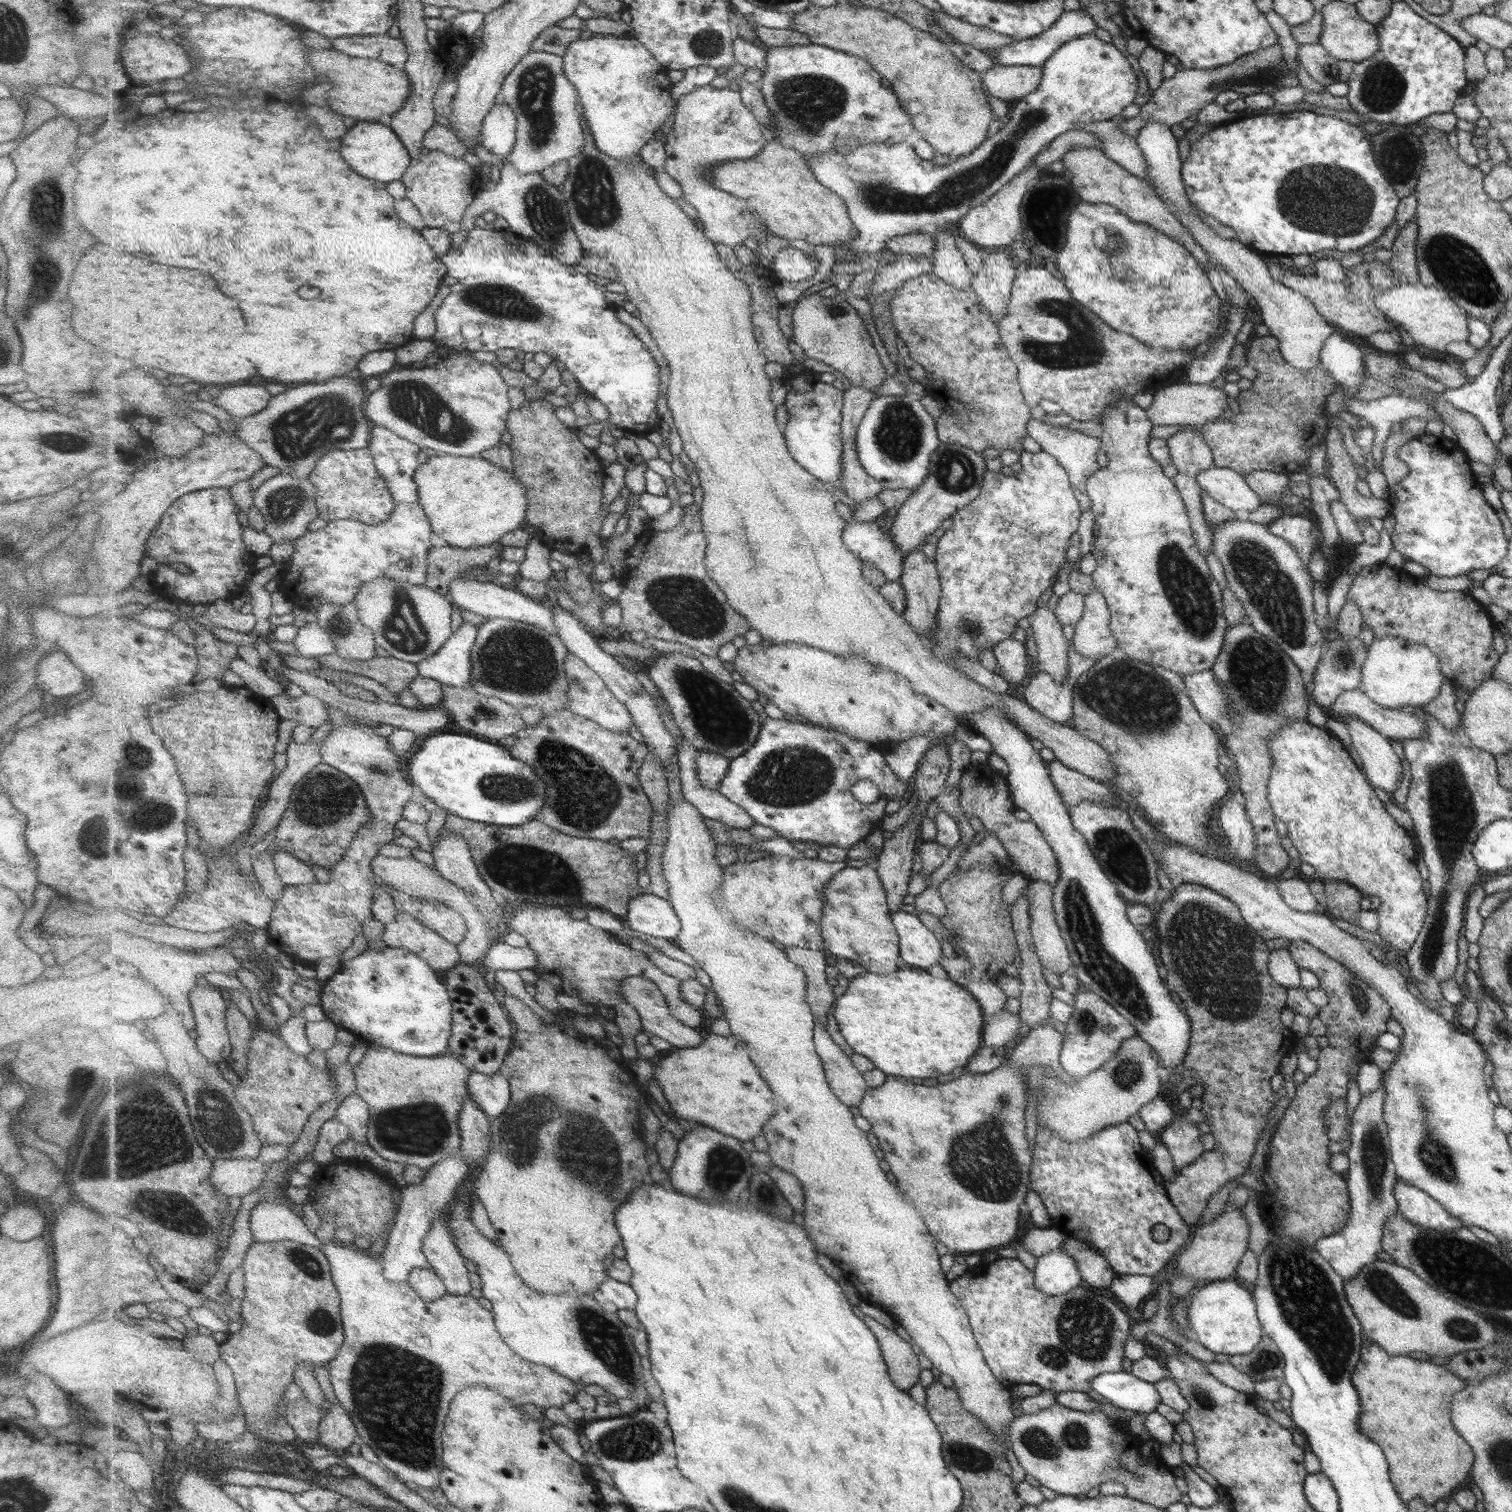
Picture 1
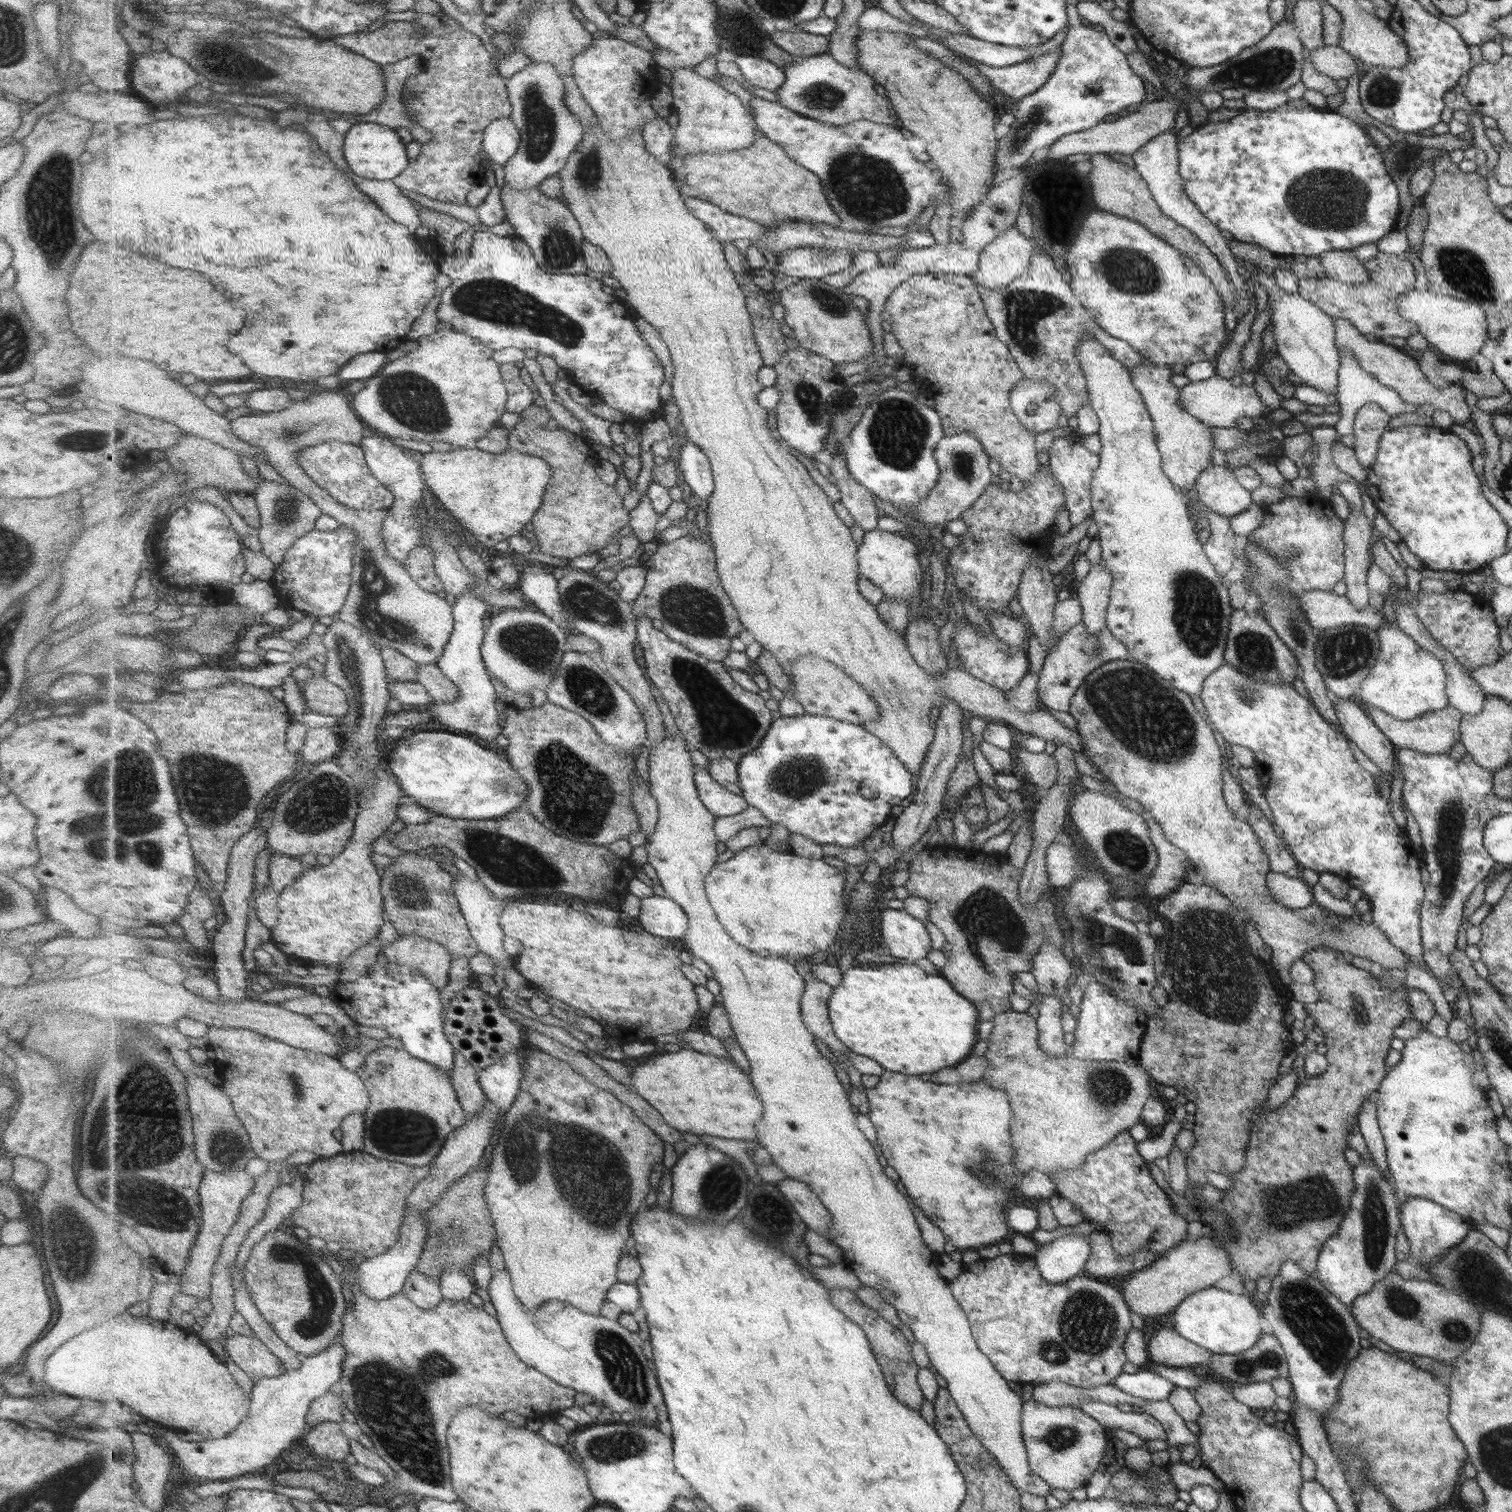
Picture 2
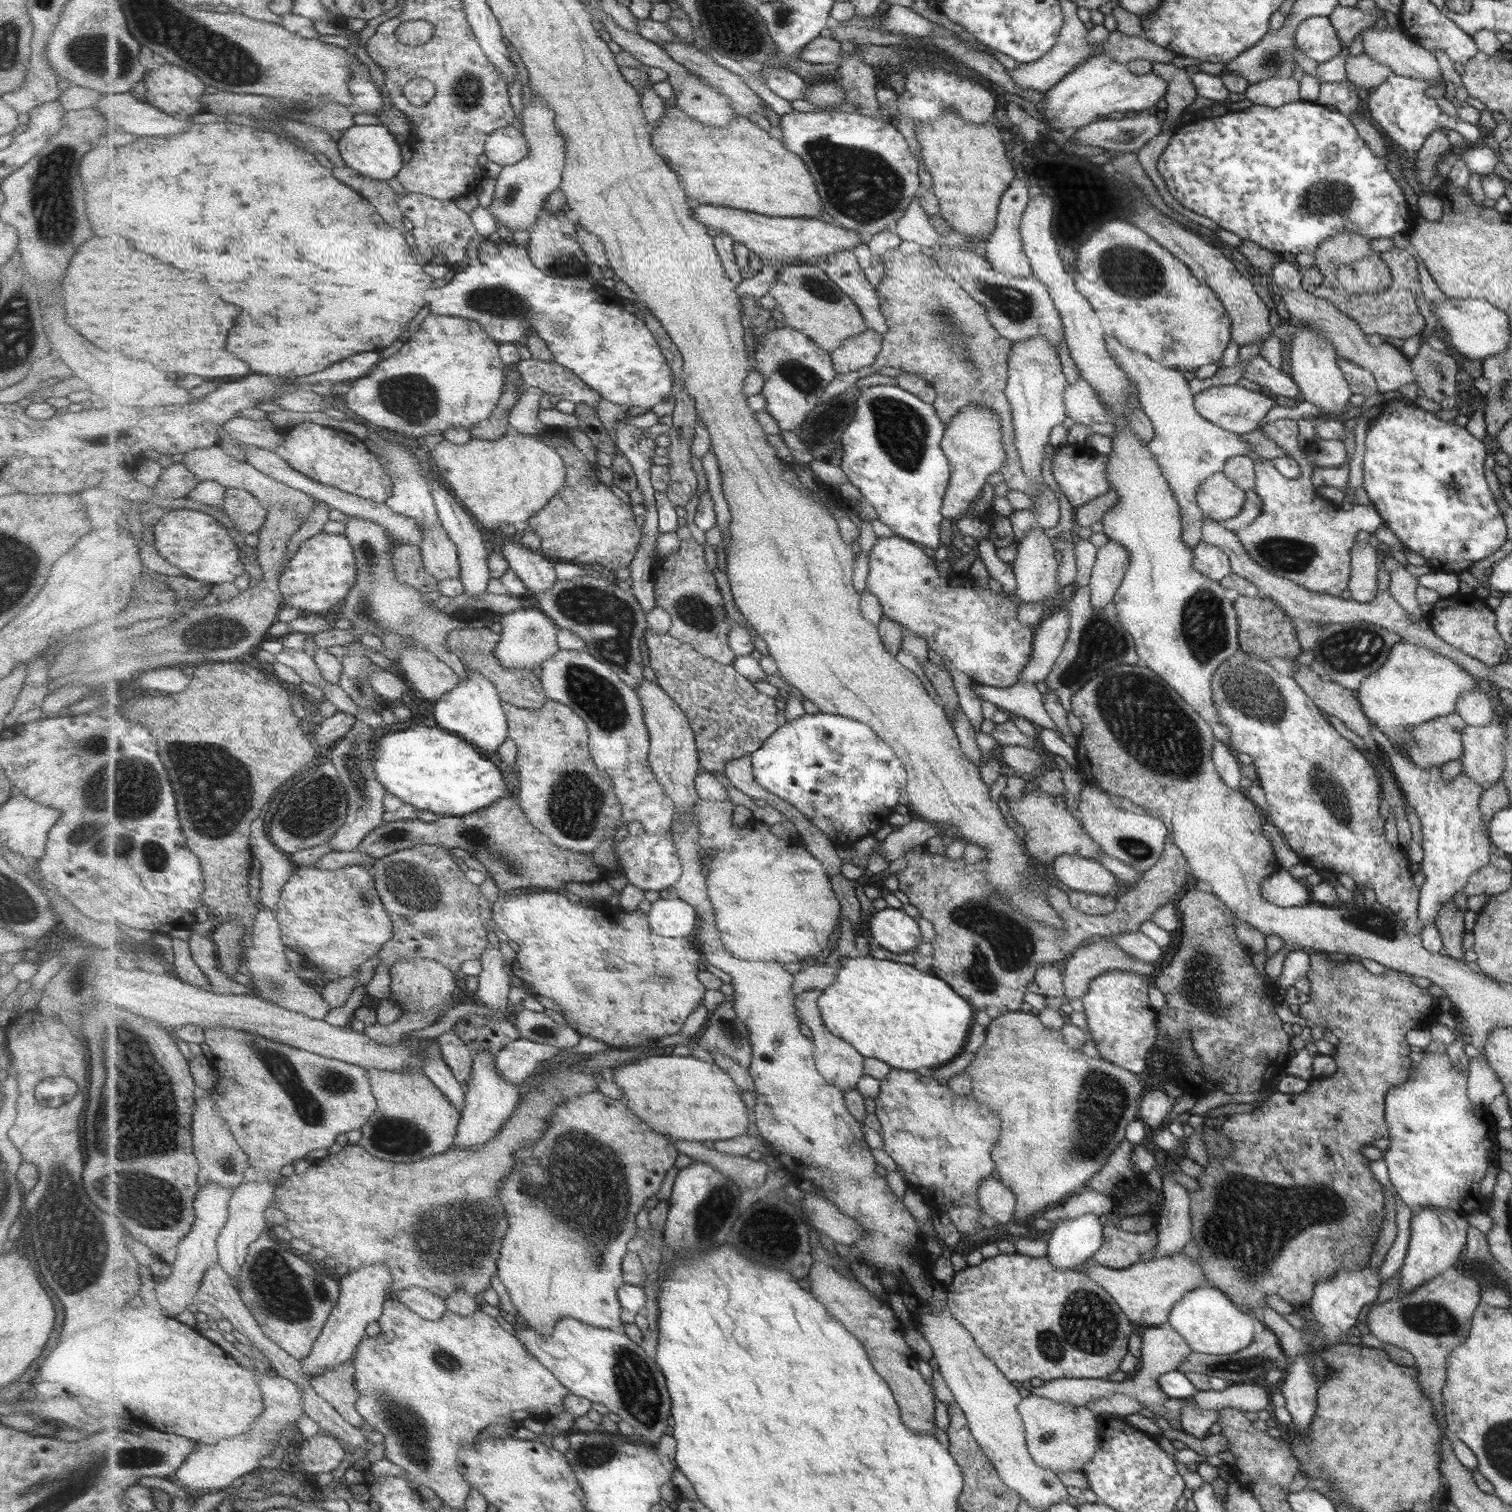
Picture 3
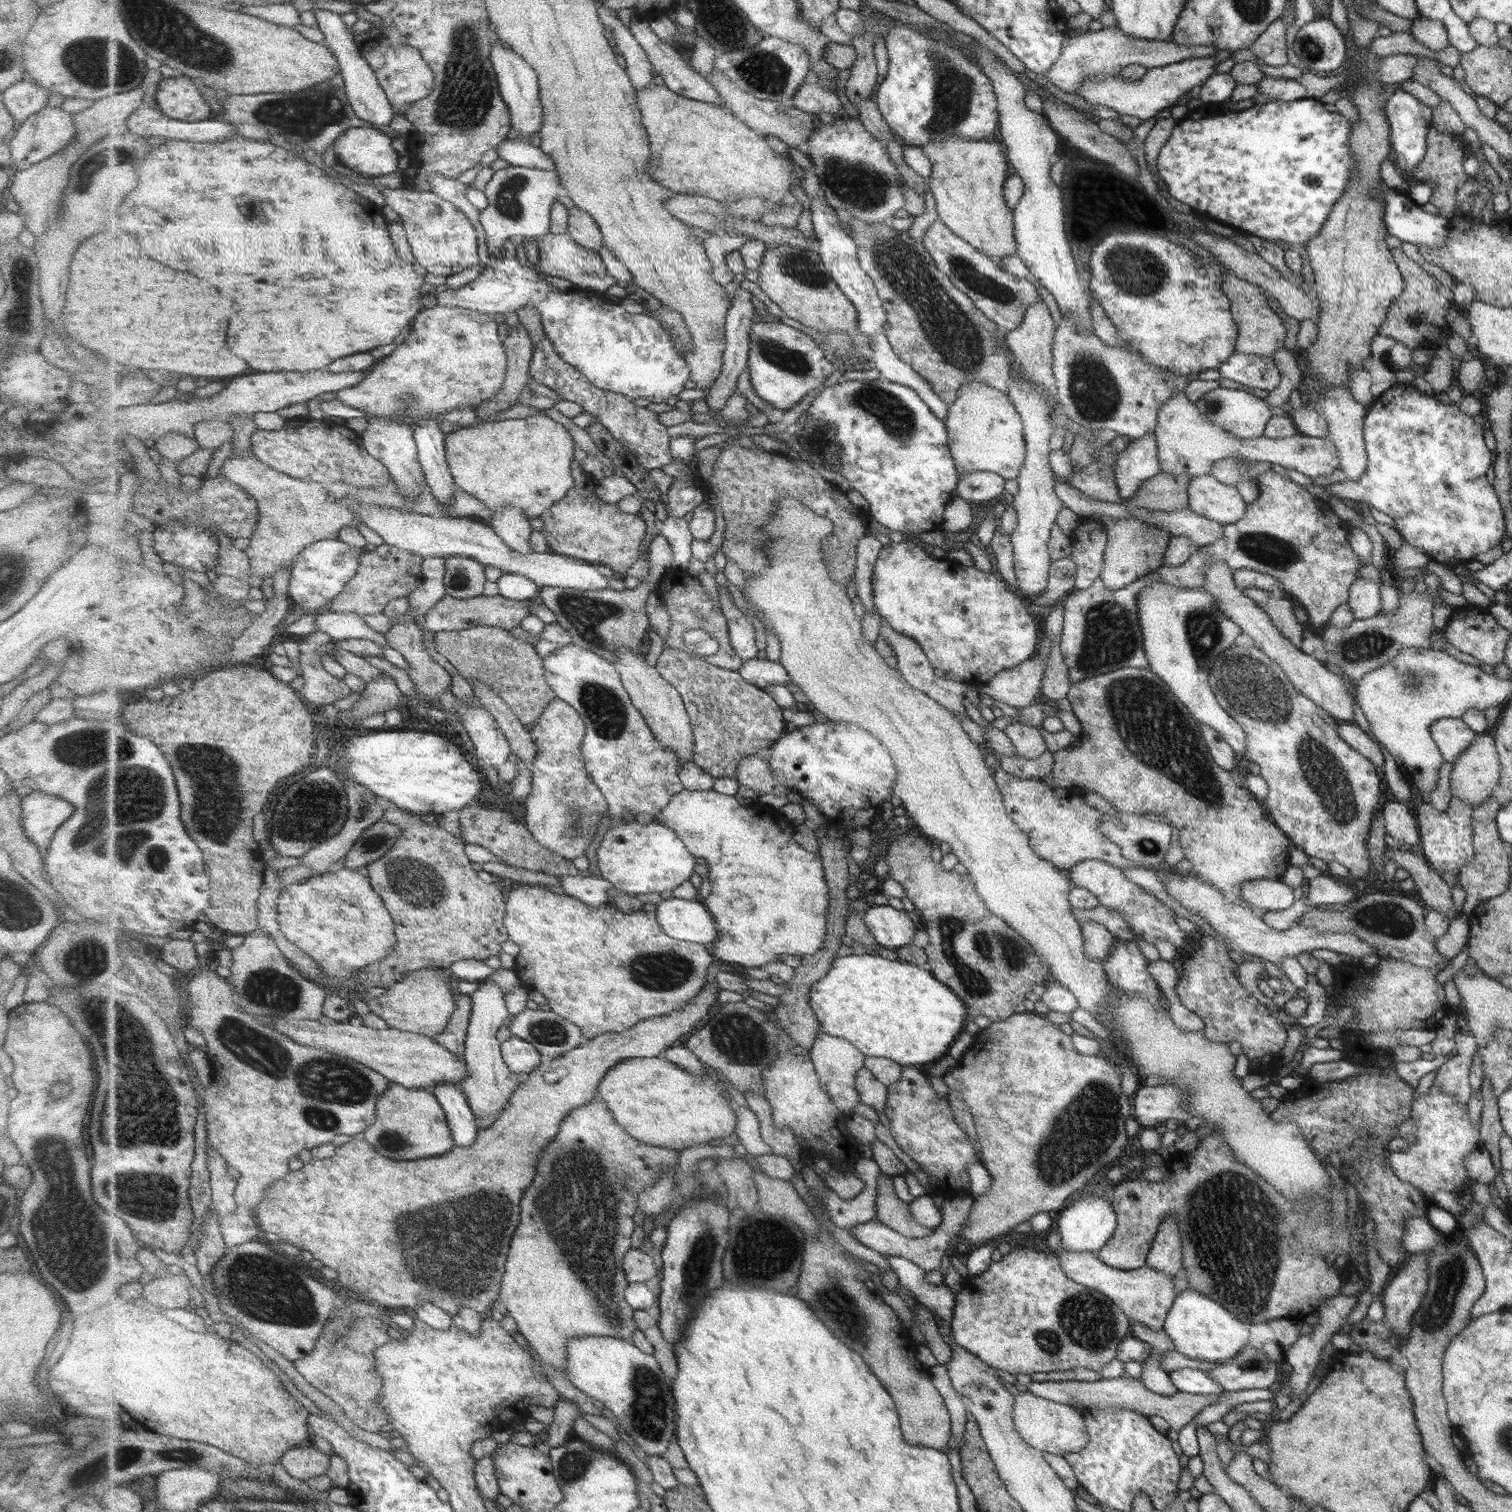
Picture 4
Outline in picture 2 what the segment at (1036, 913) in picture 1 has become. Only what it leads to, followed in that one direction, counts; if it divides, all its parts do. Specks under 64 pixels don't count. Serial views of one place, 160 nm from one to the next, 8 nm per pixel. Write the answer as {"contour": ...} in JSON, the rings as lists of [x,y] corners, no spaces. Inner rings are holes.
{"contour":[[[1053,943],[1039,945],[1033,956],[1030,972],[1038,991],[1045,996],[1062,996],[1066,992],[1068,980],[1075,973],[1075,966],[1065,959],[1061,949]]]}

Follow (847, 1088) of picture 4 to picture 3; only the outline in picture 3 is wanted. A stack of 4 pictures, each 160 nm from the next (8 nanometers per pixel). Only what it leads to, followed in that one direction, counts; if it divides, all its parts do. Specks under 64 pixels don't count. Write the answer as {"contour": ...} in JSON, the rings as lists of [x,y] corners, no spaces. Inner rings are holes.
{"contour":[[[823,990],[807,991],[797,995],[797,1010],[800,1012],[802,1022],[808,1026],[812,1032],[816,1049],[815,1056],[818,1069],[821,1074],[835,1086],[838,1086],[843,1092],[845,1090],[857,1090],[858,1082],[865,1075],[864,1062],[866,1057],[859,1054],[859,1051],[851,1046],[851,1043],[845,1042],[842,1038],[835,1036],[824,1021],[822,1010],[819,1008],[819,999],[823,994]]]}

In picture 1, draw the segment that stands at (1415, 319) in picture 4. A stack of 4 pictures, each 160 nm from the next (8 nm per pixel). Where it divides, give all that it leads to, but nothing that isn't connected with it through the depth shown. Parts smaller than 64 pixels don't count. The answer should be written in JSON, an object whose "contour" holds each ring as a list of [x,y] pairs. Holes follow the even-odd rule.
{"contour":[[[1373,260],[1369,263],[1359,263],[1350,267],[1345,271],[1343,278],[1343,292],[1341,292],[1341,282],[1337,282],[1339,290],[1335,294],[1331,294],[1331,290],[1327,290],[1327,286],[1321,286],[1317,278],[1303,278],[1303,276],[1283,276],[1279,283],[1283,282],[1285,286],[1291,286],[1293,290],[1299,290],[1309,302],[1315,306],[1315,311],[1323,316],[1323,320],[1331,323],[1339,329],[1347,332],[1353,332],[1358,336],[1367,336],[1373,332],[1391,332],[1396,335],[1398,327],[1375,307],[1374,298],[1383,292],[1397,285],[1397,281],[1393,279],[1393,273],[1389,266],[1383,262]]]}

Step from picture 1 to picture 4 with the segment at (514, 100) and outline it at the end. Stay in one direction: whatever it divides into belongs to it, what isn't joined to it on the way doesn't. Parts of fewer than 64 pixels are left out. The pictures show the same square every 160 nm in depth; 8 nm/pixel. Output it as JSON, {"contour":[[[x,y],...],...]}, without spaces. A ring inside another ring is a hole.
{"contour":[[[509,166],[496,171],[485,186],[489,201],[480,221],[493,256],[504,256],[503,244],[517,236],[543,238],[550,233],[551,211],[557,196],[562,193],[562,180],[557,171]]]}

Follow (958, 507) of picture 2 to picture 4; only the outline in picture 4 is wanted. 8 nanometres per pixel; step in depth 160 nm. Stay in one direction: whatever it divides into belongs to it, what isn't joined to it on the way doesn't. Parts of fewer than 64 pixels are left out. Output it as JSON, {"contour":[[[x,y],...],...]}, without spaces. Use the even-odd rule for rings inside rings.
{"contour":[[[967,383],[958,390],[957,398],[948,406],[944,422],[946,433],[949,435],[949,451],[951,458],[954,459],[957,474],[992,472],[1004,478],[1005,481],[1015,481],[1026,454],[1026,447],[1022,437],[1021,418],[1015,412],[1014,405],[1007,395],[982,383]]]}

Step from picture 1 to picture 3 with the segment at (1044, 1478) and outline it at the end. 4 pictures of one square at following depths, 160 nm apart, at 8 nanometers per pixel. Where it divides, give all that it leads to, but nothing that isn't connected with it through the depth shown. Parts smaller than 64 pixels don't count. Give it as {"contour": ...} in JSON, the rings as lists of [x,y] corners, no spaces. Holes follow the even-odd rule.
{"contour":[[[1030,1394],[1018,1402],[1018,1413],[1022,1415],[1026,1449],[1030,1457],[1038,1466],[1055,1474],[1081,1471],[1098,1450],[1100,1426],[1097,1426],[1095,1416],[1086,1406],[1059,1404]]]}

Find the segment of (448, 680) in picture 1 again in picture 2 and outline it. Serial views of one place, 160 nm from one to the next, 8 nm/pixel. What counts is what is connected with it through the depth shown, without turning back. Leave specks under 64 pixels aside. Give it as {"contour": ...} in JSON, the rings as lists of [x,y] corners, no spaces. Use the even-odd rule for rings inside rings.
{"contour":[[[472,586],[468,592],[464,592],[457,598],[453,608],[455,628],[436,664],[441,672],[444,672],[444,675],[461,689],[462,698],[440,706],[431,706],[427,714],[419,716],[419,720],[421,720],[421,724],[427,720],[435,720],[435,724],[447,726],[448,731],[461,735],[468,733],[479,736],[481,740],[492,741],[504,732],[504,729],[501,729],[501,721],[499,721],[497,712],[498,692],[482,657],[482,644],[486,631],[485,617],[491,615],[492,611],[478,586]]]}

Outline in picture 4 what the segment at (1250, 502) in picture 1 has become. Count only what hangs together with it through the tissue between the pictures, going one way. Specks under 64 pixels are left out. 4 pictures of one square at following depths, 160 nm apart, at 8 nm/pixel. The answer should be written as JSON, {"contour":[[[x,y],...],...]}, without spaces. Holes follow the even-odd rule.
{"contour":[[[1209,474],[1190,477],[1186,491],[1188,507],[1195,514],[1217,524],[1238,522],[1246,514],[1247,504],[1243,502],[1238,490]]]}

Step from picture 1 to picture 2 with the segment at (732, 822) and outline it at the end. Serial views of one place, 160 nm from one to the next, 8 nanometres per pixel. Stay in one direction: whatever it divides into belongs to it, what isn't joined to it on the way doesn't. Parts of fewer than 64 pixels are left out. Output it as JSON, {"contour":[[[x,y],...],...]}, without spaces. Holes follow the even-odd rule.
{"contour":[[[695,766],[695,782],[703,805],[711,811],[716,818],[737,816],[745,812],[748,803],[740,794],[734,794],[721,787],[705,768]]]}

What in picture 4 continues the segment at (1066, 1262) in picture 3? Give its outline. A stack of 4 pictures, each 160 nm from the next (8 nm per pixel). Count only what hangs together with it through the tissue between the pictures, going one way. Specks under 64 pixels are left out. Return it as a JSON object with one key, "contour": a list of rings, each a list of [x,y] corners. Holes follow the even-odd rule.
{"contour":[[[1079,1194],[1074,1197],[1073,1202],[1063,1211],[1056,1213],[1054,1219],[1061,1239],[1061,1249],[1075,1253],[1095,1253],[1102,1249],[1114,1233],[1115,1225],[1118,1224],[1111,1202],[1095,1194],[1085,1196]]]}

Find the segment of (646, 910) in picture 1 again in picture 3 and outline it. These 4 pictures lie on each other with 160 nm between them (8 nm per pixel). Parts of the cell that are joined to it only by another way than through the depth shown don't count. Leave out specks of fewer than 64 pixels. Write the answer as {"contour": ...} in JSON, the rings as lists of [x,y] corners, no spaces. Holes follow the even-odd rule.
{"contour":[[[675,895],[653,901],[648,917],[651,930],[664,937],[695,937],[700,930],[695,907]]]}

